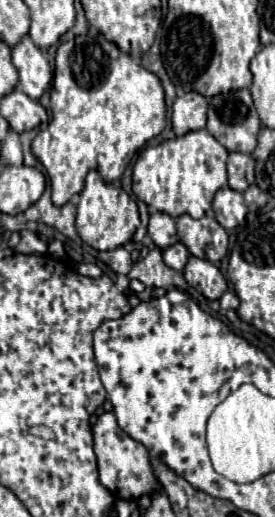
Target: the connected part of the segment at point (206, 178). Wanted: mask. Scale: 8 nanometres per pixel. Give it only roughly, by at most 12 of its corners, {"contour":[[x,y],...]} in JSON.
{"contour":[[206,129],[140,151],[132,189],[154,211],[200,219],[226,185]]}

